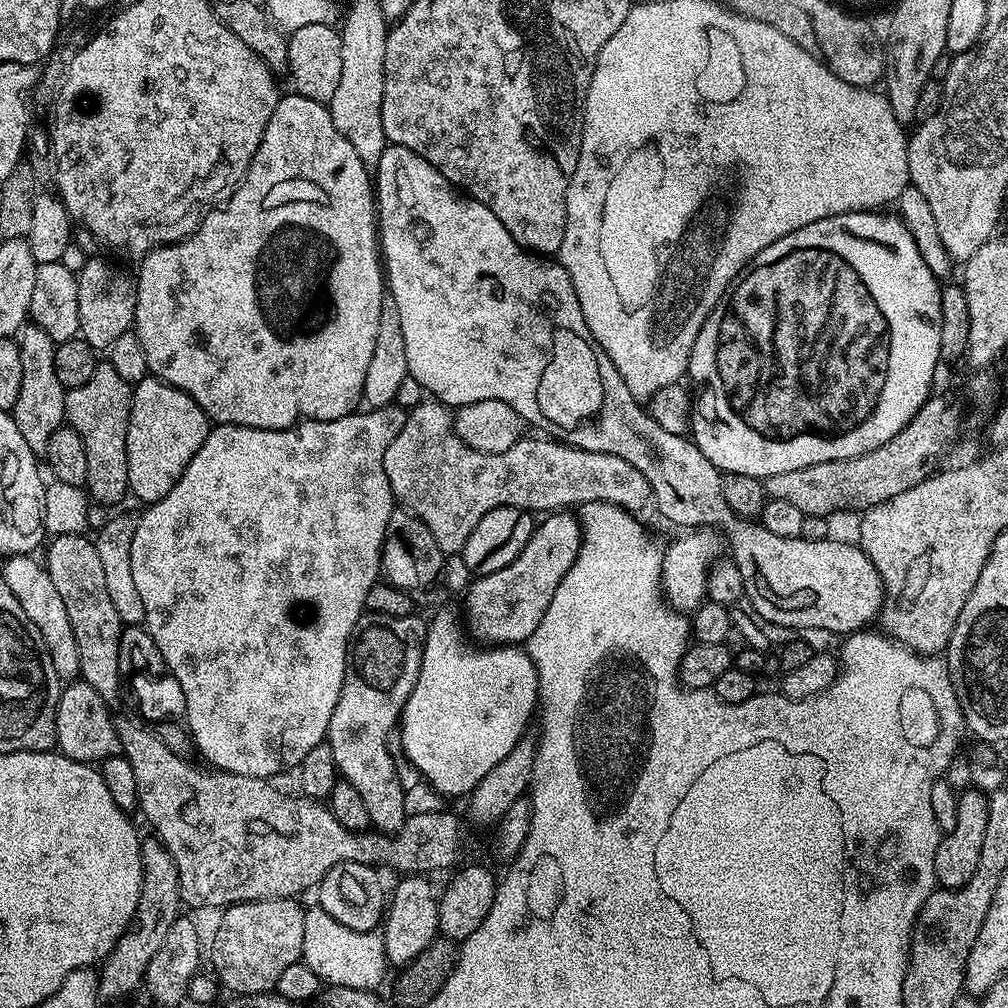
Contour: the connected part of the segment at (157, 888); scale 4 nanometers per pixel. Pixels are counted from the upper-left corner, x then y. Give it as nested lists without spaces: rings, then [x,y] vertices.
[[[155,838],[145,839],[140,846],[142,854],[142,890],[138,894],[138,910],[136,919],[118,938],[110,954],[99,965],[101,1001],[120,1000],[139,989],[144,983],[146,966],[150,966],[150,958],[158,954],[162,942],[170,926],[182,915],[180,898],[180,879],[178,866],[174,866],[174,858],[166,850],[166,846]]]

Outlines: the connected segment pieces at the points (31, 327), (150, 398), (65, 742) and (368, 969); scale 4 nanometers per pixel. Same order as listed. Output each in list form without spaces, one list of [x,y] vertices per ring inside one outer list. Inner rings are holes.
[[[25,322],[15,337],[18,355],[22,362],[22,386],[18,390],[18,402],[14,402],[11,414],[22,438],[26,438],[26,446],[37,454],[42,454],[50,442],[54,430],[65,423],[64,394],[66,389],[58,382],[58,374],[54,366],[57,341],[50,338],[38,325]]]
[[[149,374],[132,390],[130,422],[126,434],[128,487],[145,505],[157,504],[182,478],[190,458],[198,454],[210,431],[208,415],[180,388]]]
[[[79,678],[63,685],[58,706],[56,707],[56,748],[64,756],[74,758],[83,764],[95,765],[103,762],[120,752],[120,735],[116,732],[116,720],[111,716],[109,705],[104,703],[104,699],[85,680]]]
[[[304,913],[304,955],[302,963],[310,966],[314,974],[325,985],[338,988],[357,988],[372,990],[384,976],[386,961],[384,959],[384,938],[379,931],[359,932],[341,928],[312,928],[312,916]]]

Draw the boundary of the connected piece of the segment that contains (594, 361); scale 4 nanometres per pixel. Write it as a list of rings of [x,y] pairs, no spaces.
[[[388,144],[384,149],[382,158],[376,163],[374,169],[374,199],[378,205],[378,247],[382,253],[382,267],[386,273],[386,288],[390,295],[394,298],[394,302],[398,306],[398,318],[402,318],[402,342],[406,350],[406,366],[408,374],[414,378],[418,378],[418,382],[424,387],[425,393],[431,399],[440,401],[441,404],[449,409],[455,410],[466,406],[470,402],[486,402],[487,400],[497,400],[498,402],[506,402],[506,406],[513,408],[520,415],[521,421],[525,425],[533,424],[536,428],[541,428],[541,433],[547,434],[551,439],[558,440],[562,444],[569,444],[575,448],[582,450],[590,450],[598,454],[614,454],[618,458],[622,458],[625,462],[630,462],[630,466],[634,466],[638,470],[642,470],[642,478],[646,478],[646,482],[650,482],[650,490],[652,491],[652,500],[654,508],[661,512],[666,519],[672,524],[677,524],[680,530],[695,530],[698,528],[707,528],[711,526],[713,529],[719,530],[726,537],[726,544],[732,547],[730,552],[731,559],[735,560],[738,570],[742,574],[742,582],[744,583],[744,595],[747,603],[752,603],[752,608],[764,620],[769,620],[772,624],[781,624],[784,628],[817,628],[820,632],[844,632],[843,634],[856,634],[861,630],[867,629],[868,624],[877,619],[880,615],[880,607],[884,604],[884,583],[878,574],[878,570],[874,570],[874,562],[870,562],[870,558],[855,543],[847,544],[844,540],[835,540],[829,538],[827,540],[819,540],[818,542],[810,542],[803,540],[802,537],[794,538],[778,538],[778,534],[770,534],[770,530],[766,530],[764,525],[755,522],[753,519],[744,519],[736,516],[734,510],[727,505],[726,498],[723,497],[723,480],[720,469],[710,463],[706,458],[706,454],[702,454],[702,450],[698,450],[698,446],[688,436],[679,436],[678,434],[670,434],[666,430],[662,430],[662,426],[658,426],[658,422],[654,422],[654,418],[648,413],[647,407],[642,406],[641,401],[636,399],[634,394],[630,394],[630,389],[626,386],[626,382],[622,382],[622,374],[618,374],[618,370],[614,370],[614,362],[610,362],[610,358],[606,354],[606,350],[602,350],[602,346],[594,338],[594,334],[590,334],[590,326],[586,326],[586,318],[582,318],[582,306],[578,306],[578,294],[574,294],[574,282],[570,282],[570,274],[566,274],[566,270],[555,259],[545,258],[543,255],[529,252],[518,242],[514,242],[514,238],[510,238],[510,230],[506,230],[506,226],[502,226],[502,222],[498,222],[494,210],[490,210],[490,206],[486,206],[482,202],[469,198],[465,193],[459,191],[456,185],[451,184],[447,178],[438,170],[434,170],[434,166],[430,166],[430,162],[426,162],[426,158],[422,158],[418,154],[414,154],[414,150],[406,150],[406,146],[398,146],[397,144]]]

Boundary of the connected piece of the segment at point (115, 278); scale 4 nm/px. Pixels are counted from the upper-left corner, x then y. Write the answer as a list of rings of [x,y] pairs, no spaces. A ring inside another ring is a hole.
[[[88,258],[78,268],[76,285],[78,286],[78,322],[80,323],[79,339],[84,340],[94,350],[107,350],[112,347],[122,334],[126,334],[136,323],[136,282],[131,275],[119,272],[112,264],[101,258]]]

